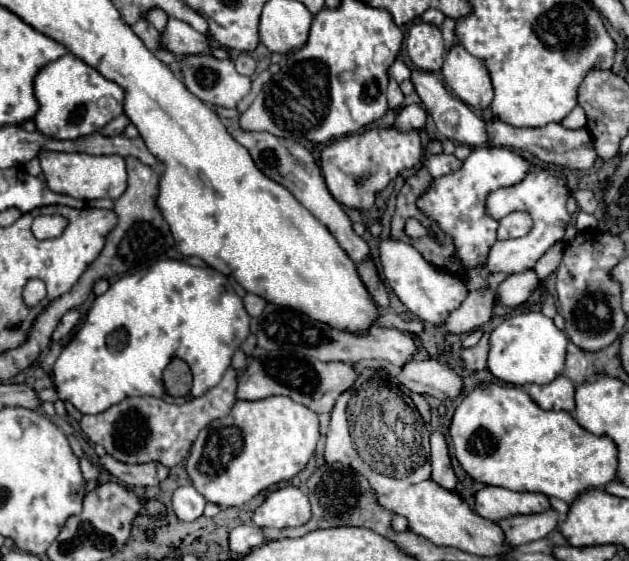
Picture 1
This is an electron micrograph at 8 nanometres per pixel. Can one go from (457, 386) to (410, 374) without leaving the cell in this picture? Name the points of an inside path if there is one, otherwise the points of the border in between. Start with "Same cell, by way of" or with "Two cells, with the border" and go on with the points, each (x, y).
Same cell, by way of (433, 379)

